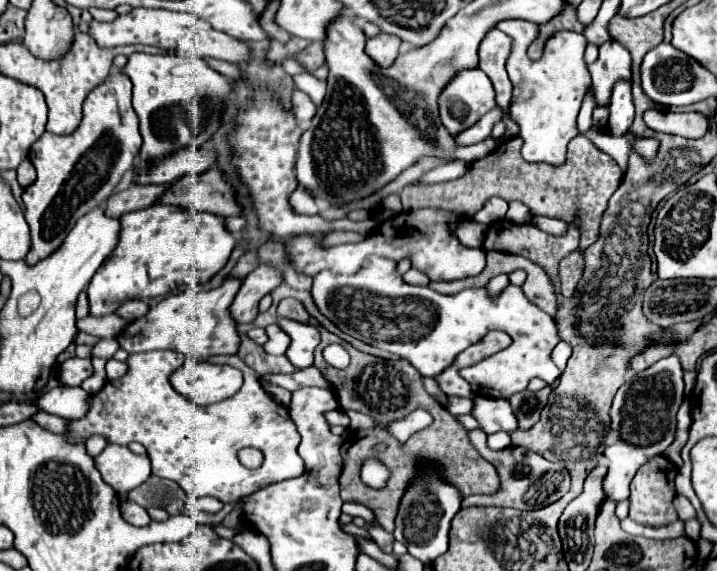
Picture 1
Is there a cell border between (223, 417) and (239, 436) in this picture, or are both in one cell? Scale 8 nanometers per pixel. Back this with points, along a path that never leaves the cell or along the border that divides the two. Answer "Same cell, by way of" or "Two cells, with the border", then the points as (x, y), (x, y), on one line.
Same cell, by way of (232, 423)

